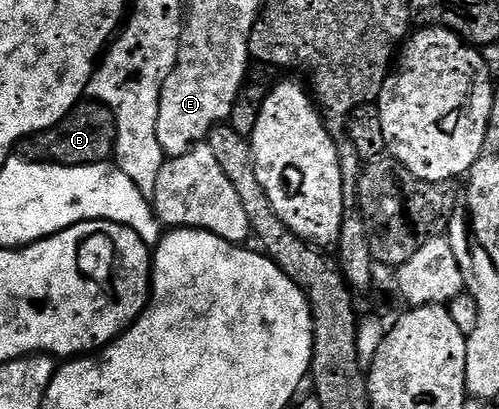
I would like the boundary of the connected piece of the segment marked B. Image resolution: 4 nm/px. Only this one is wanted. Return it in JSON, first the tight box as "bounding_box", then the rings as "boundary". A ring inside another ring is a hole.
{"bounding_box":[17,99,116,165],"boundary":[[[87,99],[70,109],[53,127],[23,138],[17,153],[24,161],[40,161],[42,165],[101,165],[112,160],[116,136],[115,112]]]}

